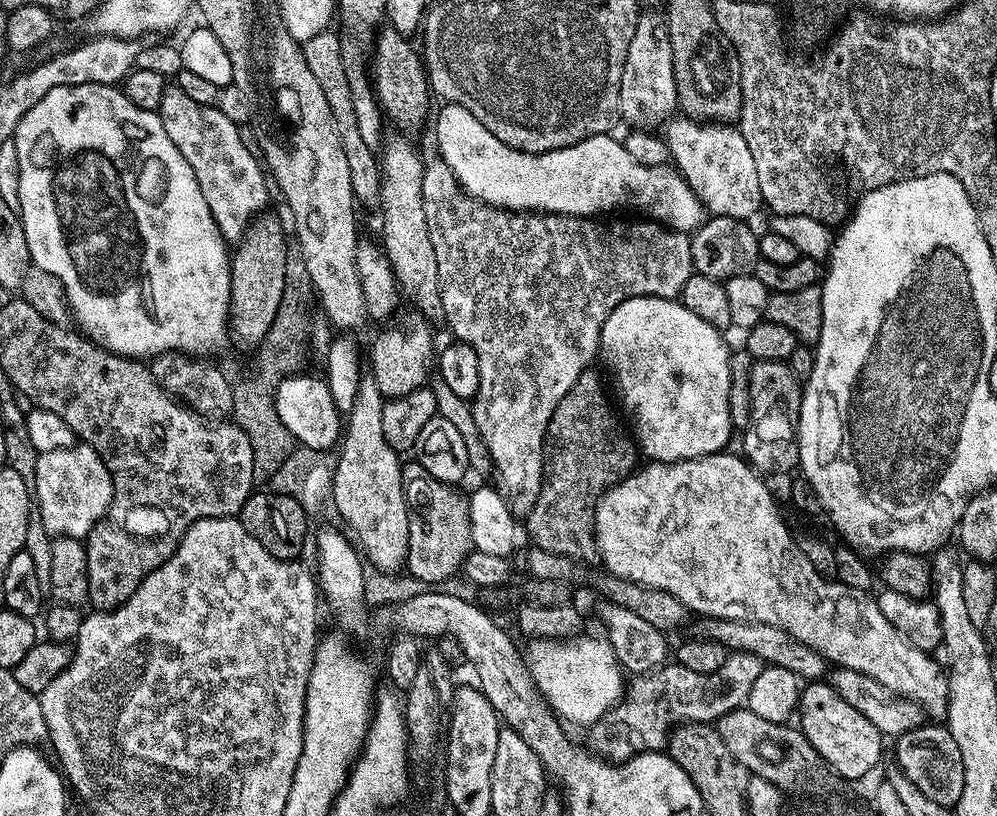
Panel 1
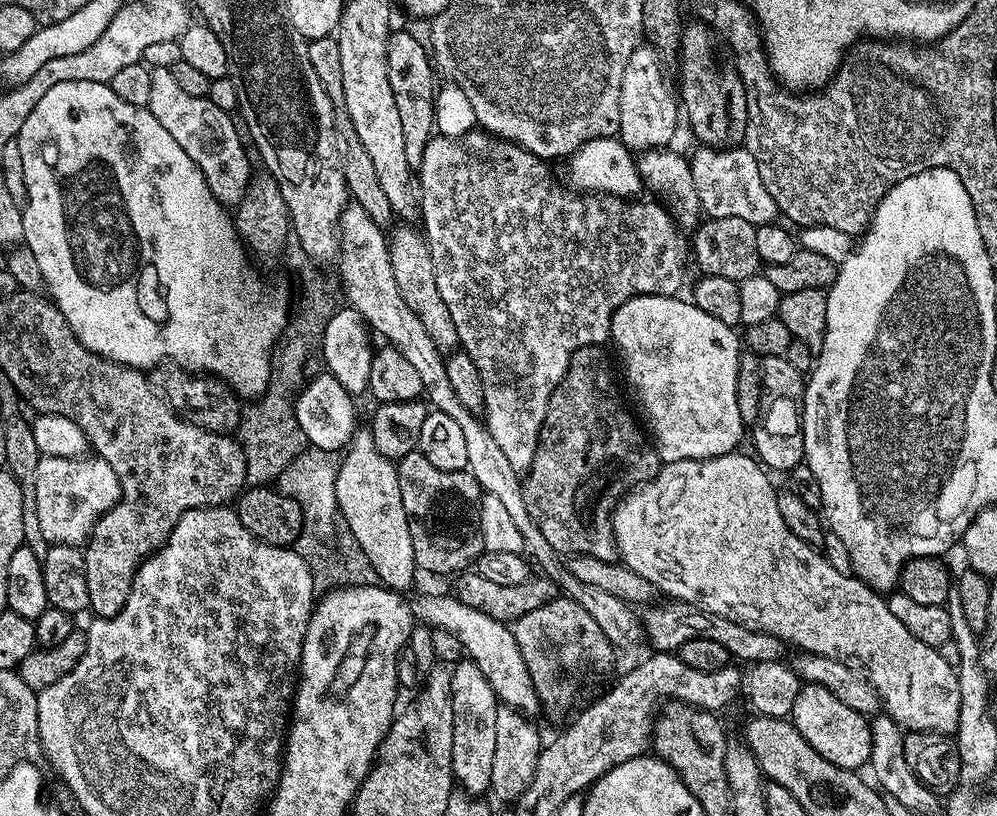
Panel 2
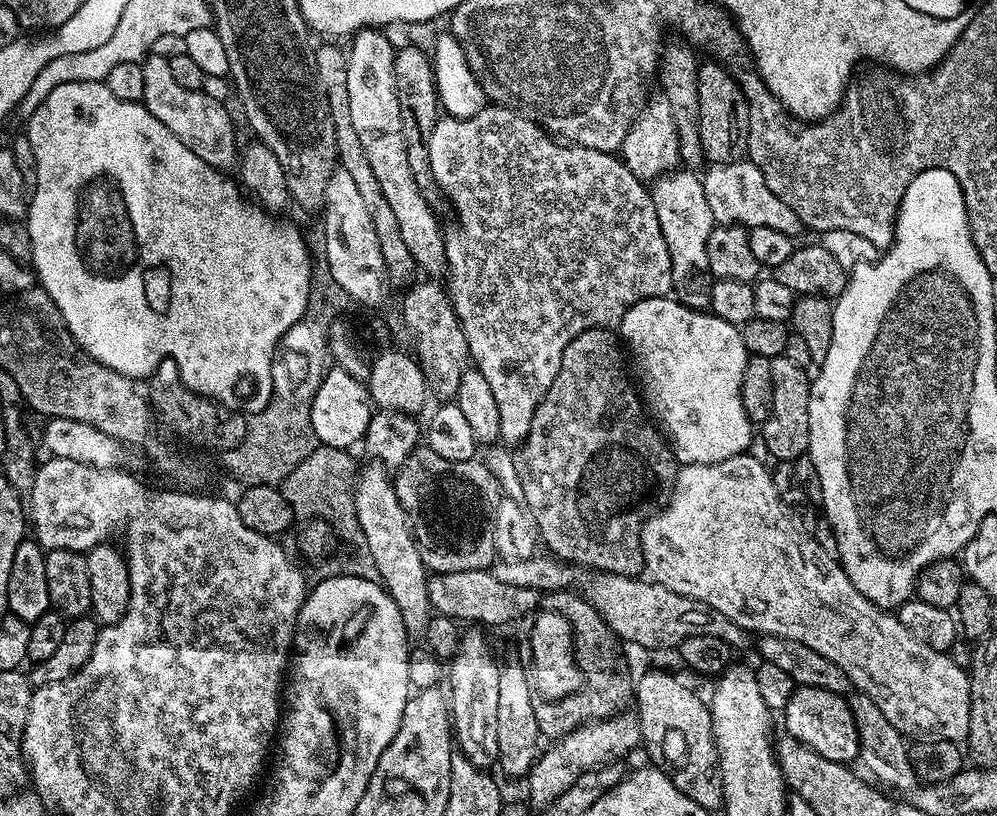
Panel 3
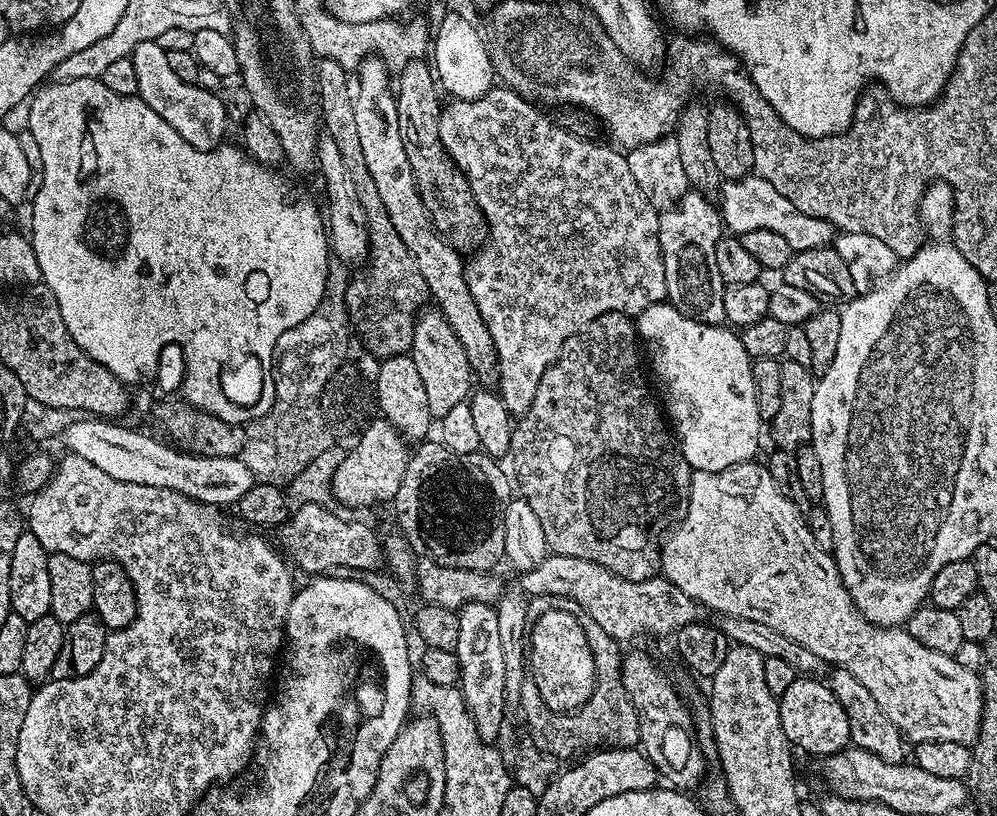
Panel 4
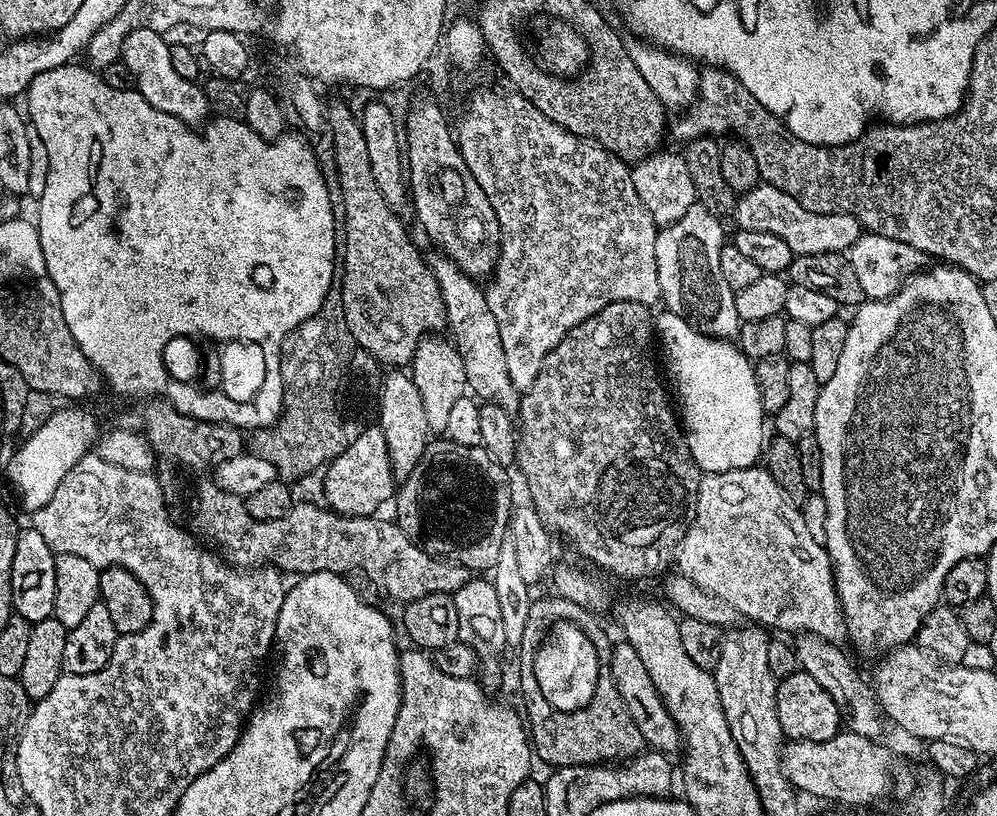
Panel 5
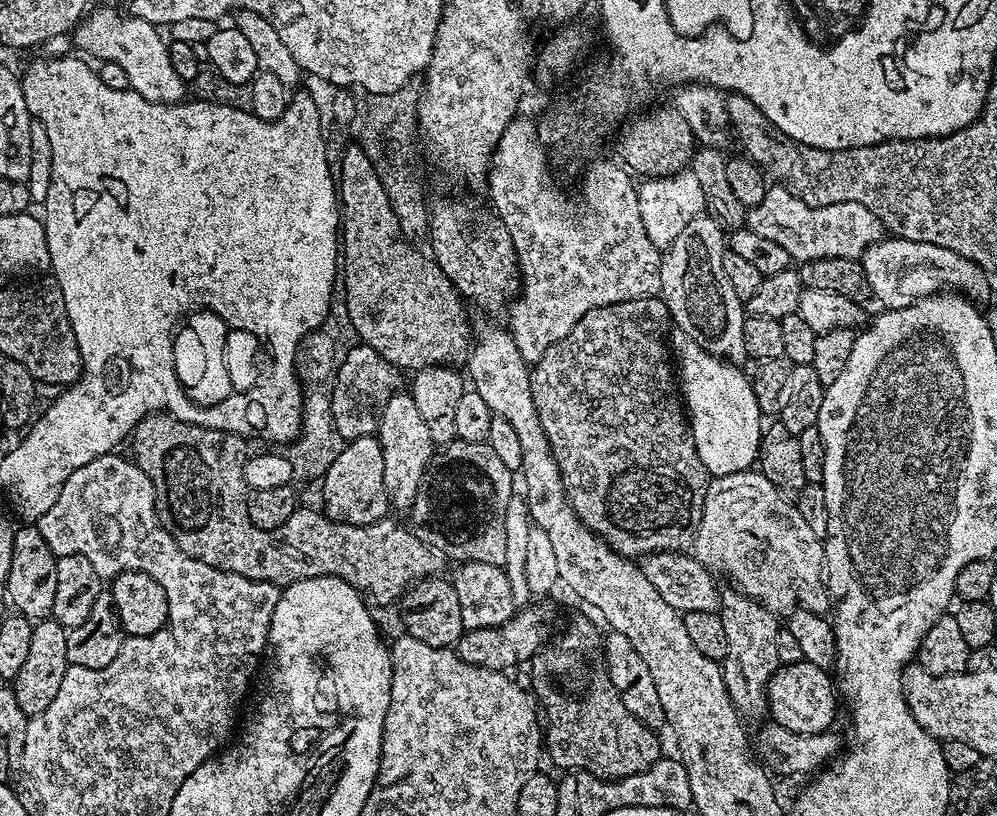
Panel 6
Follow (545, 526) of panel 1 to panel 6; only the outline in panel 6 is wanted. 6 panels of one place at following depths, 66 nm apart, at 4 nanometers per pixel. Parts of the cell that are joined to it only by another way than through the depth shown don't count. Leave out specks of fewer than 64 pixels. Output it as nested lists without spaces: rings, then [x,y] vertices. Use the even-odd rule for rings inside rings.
[[[651,296],[590,310],[590,314],[583,316],[574,326],[574,330],[566,334],[566,338],[554,342],[554,346],[550,346],[546,354],[542,354],[542,358],[534,365],[531,378],[530,390],[534,396],[534,406],[538,410],[542,430],[546,430],[546,438],[560,467],[564,493],[568,495],[573,510],[583,519],[588,529],[602,537],[615,552],[629,558],[644,558],[649,553],[687,549],[695,541],[696,531],[702,522],[702,506],[706,502],[710,477],[706,466],[702,466],[702,458],[698,458],[698,450],[692,437],[692,425],[678,391],[678,376],[670,359],[670,317],[663,299],[660,296]]]

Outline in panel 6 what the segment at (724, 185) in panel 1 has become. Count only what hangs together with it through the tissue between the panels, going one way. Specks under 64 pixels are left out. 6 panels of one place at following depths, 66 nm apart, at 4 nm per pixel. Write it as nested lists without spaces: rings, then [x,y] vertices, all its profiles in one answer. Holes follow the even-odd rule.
[[[779,186],[769,187],[766,198],[758,202],[758,206],[747,209],[746,226],[754,230],[754,234],[763,234],[766,238],[778,242],[778,246],[786,249],[786,254],[792,256],[793,261],[817,260],[818,258],[850,258],[851,260],[863,257],[864,251],[871,244],[877,244],[885,235],[884,223],[879,220],[866,206],[858,202],[838,202],[834,206],[818,206],[811,208],[790,190]]]

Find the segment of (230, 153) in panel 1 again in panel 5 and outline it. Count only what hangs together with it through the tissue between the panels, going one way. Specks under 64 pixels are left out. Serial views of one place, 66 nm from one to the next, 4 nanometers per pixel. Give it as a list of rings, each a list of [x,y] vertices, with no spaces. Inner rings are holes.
[[[145,28],[134,30],[124,39],[122,59],[125,66],[130,70],[135,91],[140,92],[142,98],[146,98],[146,102],[150,102],[150,106],[154,106],[154,110],[162,110],[162,114],[170,114],[189,126],[203,125],[209,119],[210,109],[203,87],[197,81],[181,78],[175,72],[174,66],[170,63],[170,47],[163,40],[161,33]]]

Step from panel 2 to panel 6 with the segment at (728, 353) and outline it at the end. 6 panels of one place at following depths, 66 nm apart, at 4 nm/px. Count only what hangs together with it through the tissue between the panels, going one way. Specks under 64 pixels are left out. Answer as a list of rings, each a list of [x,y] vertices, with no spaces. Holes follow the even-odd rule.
[[[676,330],[671,333],[670,344],[678,361],[678,388],[686,405],[686,415],[692,425],[694,446],[698,450],[698,458],[702,458],[702,466],[706,466],[708,475],[712,478],[749,471],[757,463],[762,433],[762,413],[754,398],[751,379],[747,375],[744,377],[737,365],[702,350],[698,342],[691,340],[682,331]]]

